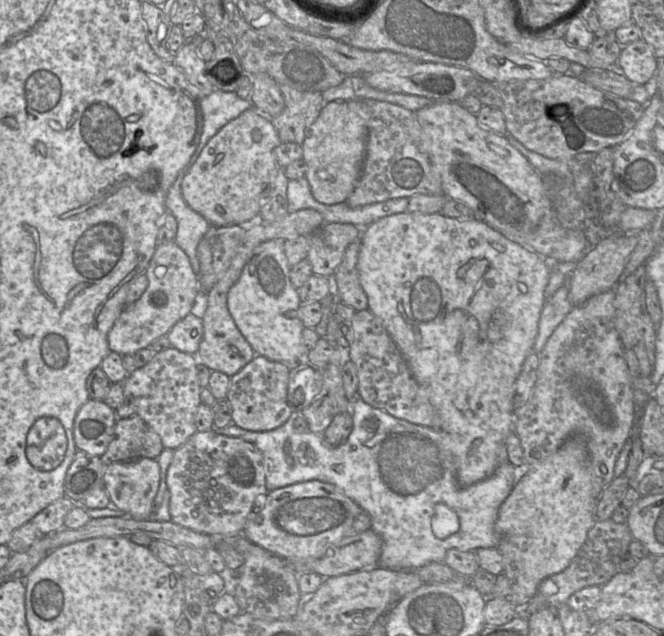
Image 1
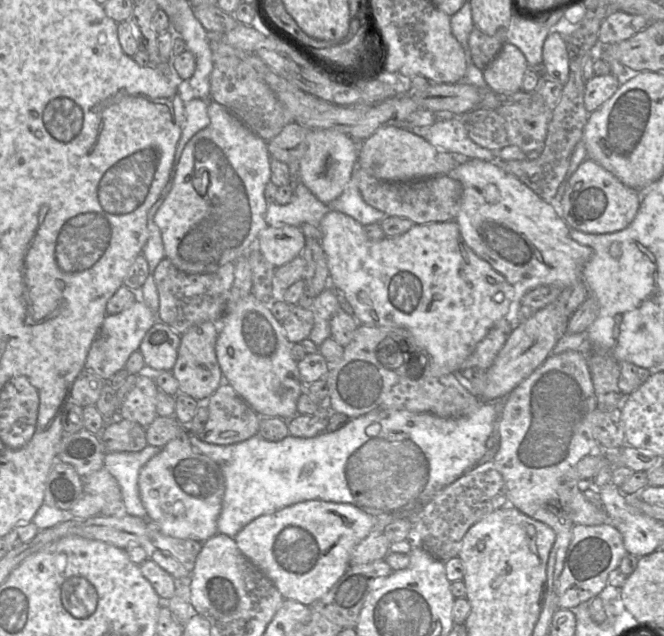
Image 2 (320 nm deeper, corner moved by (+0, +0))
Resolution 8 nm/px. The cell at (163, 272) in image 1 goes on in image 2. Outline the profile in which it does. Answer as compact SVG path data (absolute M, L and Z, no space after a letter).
M140 298L120 313L107 314L90 347L84 367L95 372L105 381L109 380L125 367L129 356L139 350L142 339L156 321L157 316Z

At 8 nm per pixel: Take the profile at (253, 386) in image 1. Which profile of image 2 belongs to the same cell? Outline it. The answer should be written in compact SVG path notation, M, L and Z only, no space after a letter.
M223 383L205 401L209 410L208 421L197 436L204 442L215 445L231 445L247 440L258 433L261 417L228 383Z

